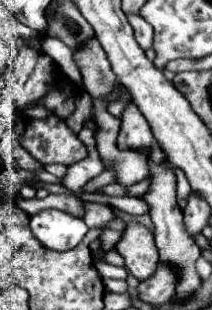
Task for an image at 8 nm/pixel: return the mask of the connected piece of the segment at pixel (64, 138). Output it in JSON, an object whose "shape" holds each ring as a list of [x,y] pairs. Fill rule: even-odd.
{"shape":[[[56,115],[46,117],[46,127],[44,119],[30,119],[20,135],[20,145],[42,165],[72,165],[88,155],[78,135],[72,133],[66,121]]]}

